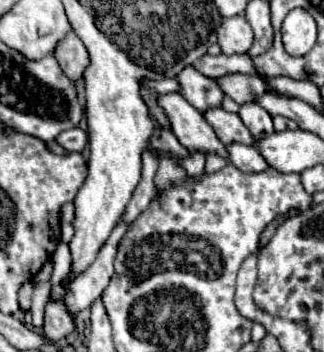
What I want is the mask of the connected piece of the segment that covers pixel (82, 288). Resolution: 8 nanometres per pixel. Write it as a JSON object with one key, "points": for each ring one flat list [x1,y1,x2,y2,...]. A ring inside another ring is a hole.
{"points":[[120,222,112,230,106,244,102,246,96,262,70,284,70,296,66,300,70,312,78,314,78,312,90,308,90,304,108,286,108,282,114,274,114,258,116,258,116,252,118,252,118,244,120,244,120,240,124,238,124,234,130,226,132,226,132,222]]}

